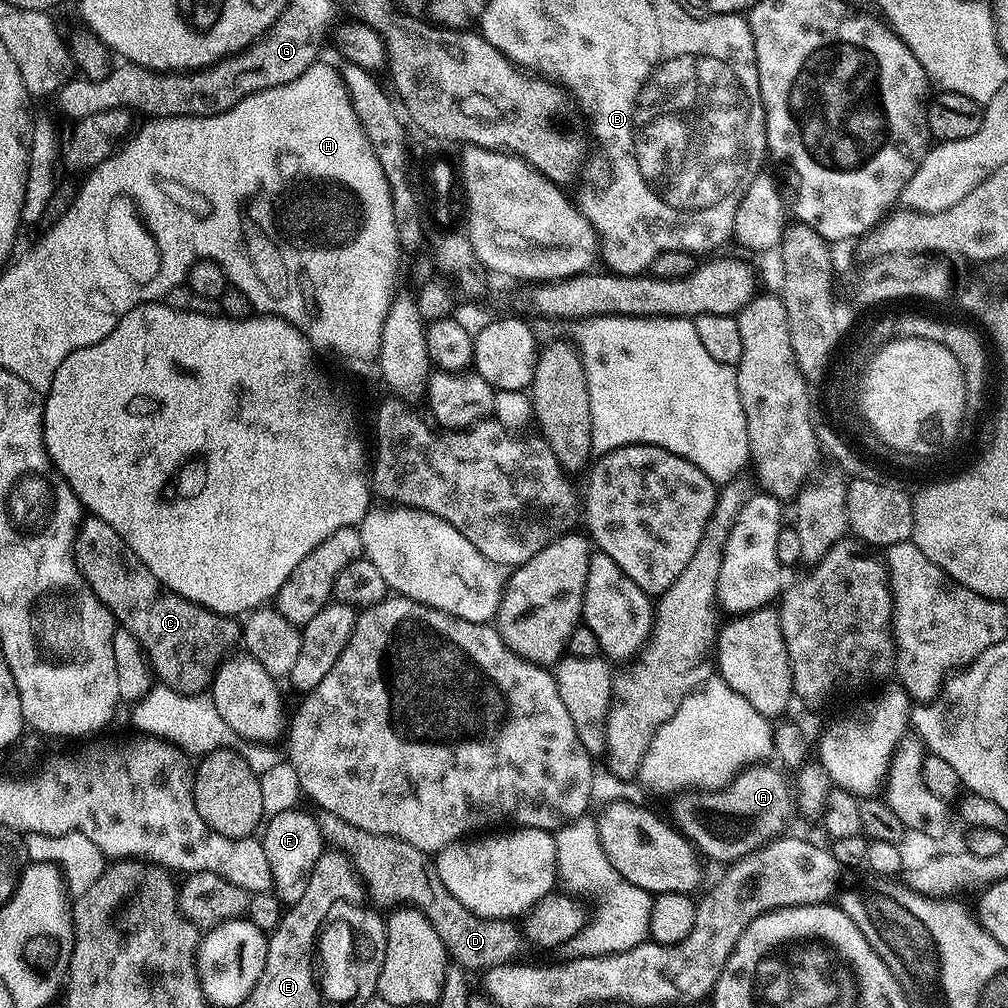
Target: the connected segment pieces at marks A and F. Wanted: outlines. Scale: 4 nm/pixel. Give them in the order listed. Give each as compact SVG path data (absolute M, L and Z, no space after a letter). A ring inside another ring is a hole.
M750 764L725 788L675 793L671 797L671 823L705 857L708 855L712 860L725 862L740 860L776 837L785 835L787 828L784 827L798 812L794 784L783 767L773 764Z
M300 806L283 809L280 813L269 815L269 825L262 838L266 850L266 862L270 862L270 874L275 895L285 905L290 906L302 898L306 890L306 882L310 882L310 874L318 862L318 858L326 851L326 841L320 832L320 821L314 815L303 812Z

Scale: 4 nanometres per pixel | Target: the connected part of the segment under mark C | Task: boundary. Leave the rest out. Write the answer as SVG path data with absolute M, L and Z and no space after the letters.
M88 514L81 519L72 554L76 557L76 567L81 576L96 597L112 612L117 625L130 630L130 634L138 638L142 650L148 655L148 663L152 665L155 679L191 696L203 693L212 683L216 665L237 647L242 636L241 625L233 617L220 616L209 608L203 608L200 604L174 594L165 584L158 582L158 578L154 578L154 574L150 574L150 570L140 561L138 554L134 554L127 542L110 525L102 522L102 518Z

